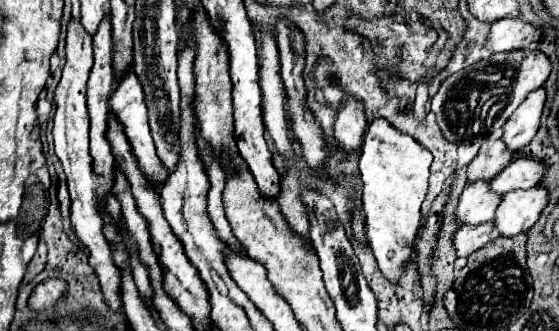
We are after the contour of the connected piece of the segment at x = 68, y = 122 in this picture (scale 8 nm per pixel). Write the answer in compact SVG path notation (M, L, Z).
M71 16L69 30L67 30L67 64L63 68L63 76L59 86L55 88L55 126L53 126L53 138L55 138L55 154L63 164L67 182L69 182L69 194L71 194L71 226L79 242L89 248L89 264L97 272L101 280L101 290L105 294L105 302L111 310L121 312L123 304L119 298L119 286L121 286L121 274L119 268L113 264L111 246L103 236L103 218L97 212L97 200L95 200L95 188L97 188L97 176L91 168L91 154L89 154L89 114L87 114L87 78L89 70L93 66L93 48L91 48L91 36L79 26L79 16Z

